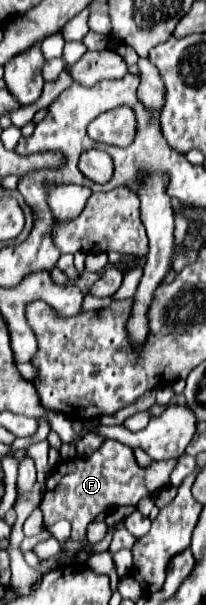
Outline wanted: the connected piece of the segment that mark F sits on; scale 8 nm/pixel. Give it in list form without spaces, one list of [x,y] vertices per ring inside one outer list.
[[[104,440],[104,444],[90,458],[58,464],[50,472],[42,498],[44,524],[52,526],[58,520],[68,520],[72,524],[72,540],[84,540],[88,522],[92,522],[106,508],[136,506],[144,496],[152,496],[168,486],[174,464],[176,460],[162,460],[152,462],[150,468],[140,468],[130,446],[120,444],[118,440]]]

